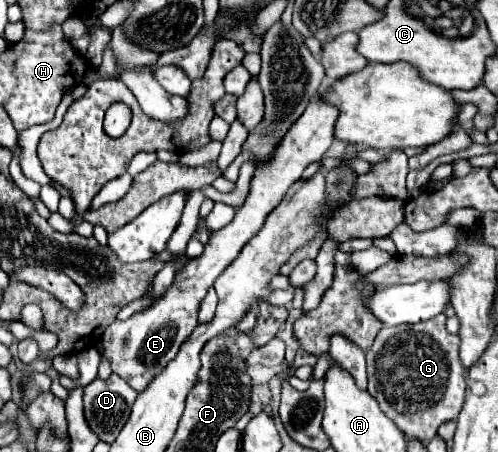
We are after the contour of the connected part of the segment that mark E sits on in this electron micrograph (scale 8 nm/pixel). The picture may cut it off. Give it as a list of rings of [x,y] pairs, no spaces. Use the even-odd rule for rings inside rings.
[[[311,99],[305,113],[289,127],[287,135],[279,141],[273,155],[267,161],[257,163],[257,173],[251,179],[249,193],[239,209],[235,209],[235,217],[223,229],[217,229],[209,235],[205,251],[199,257],[187,259],[181,271],[175,275],[173,283],[165,289],[155,303],[125,321],[115,319],[101,335],[101,359],[111,363],[111,371],[123,377],[127,383],[135,385],[137,391],[143,391],[149,381],[163,371],[163,367],[177,355],[181,343],[197,325],[199,303],[203,301],[207,289],[215,283],[215,279],[229,267],[231,261],[239,255],[243,245],[263,227],[267,215],[279,205],[285,197],[287,189],[301,179],[303,169],[309,163],[321,161],[327,149],[333,143],[333,125],[337,121],[337,107],[323,103],[321,99]]]

